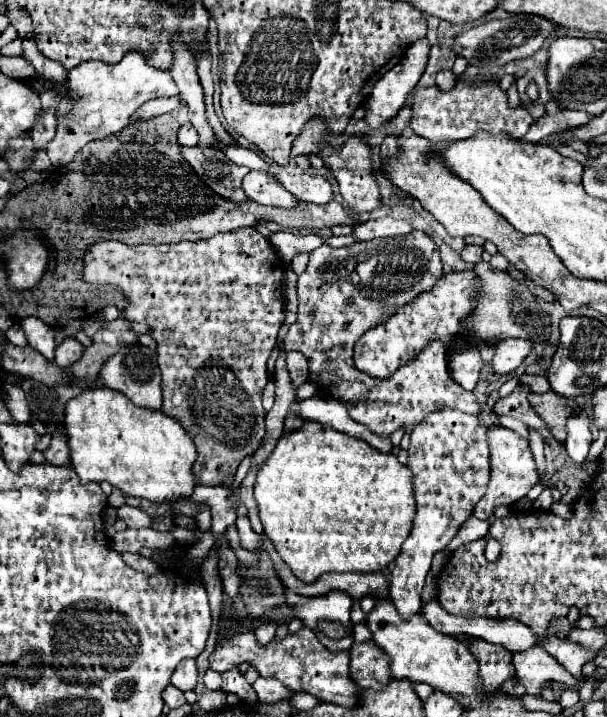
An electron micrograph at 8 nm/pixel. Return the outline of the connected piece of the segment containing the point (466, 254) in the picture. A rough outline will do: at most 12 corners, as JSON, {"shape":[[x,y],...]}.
{"shape":[[466,245],[462,259],[476,265],[482,261],[480,245]]}

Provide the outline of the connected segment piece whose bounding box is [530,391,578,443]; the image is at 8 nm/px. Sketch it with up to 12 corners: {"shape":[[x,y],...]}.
{"shape":[[554,391],[530,395],[536,413],[550,433],[564,443],[568,415],[576,399],[562,399]]}

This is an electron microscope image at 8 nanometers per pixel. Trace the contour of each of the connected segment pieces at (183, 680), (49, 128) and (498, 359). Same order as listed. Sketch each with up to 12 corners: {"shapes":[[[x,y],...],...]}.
{"shapes":[[[196,667],[176,669],[172,685],[180,691],[194,689],[198,683]],[[54,107],[40,113],[30,131],[38,151],[56,135]],[[504,339],[490,367],[512,373],[530,353],[532,341]]]}

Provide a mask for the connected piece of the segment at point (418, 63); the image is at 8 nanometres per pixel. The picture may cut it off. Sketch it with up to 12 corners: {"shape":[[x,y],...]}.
{"shape":[[428,41],[412,43],[366,101],[370,127],[392,119],[428,63]]}

